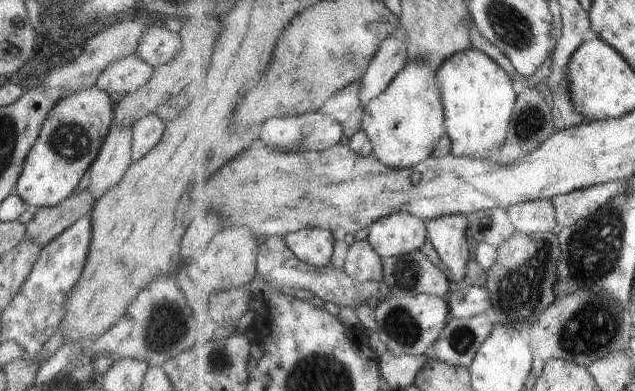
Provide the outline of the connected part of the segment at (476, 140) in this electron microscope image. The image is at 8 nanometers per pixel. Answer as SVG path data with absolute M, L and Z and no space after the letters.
M477 48L450 57L438 69L437 83L443 91L447 135L453 141L452 154L455 157L499 159L509 141L521 85L497 61Z

